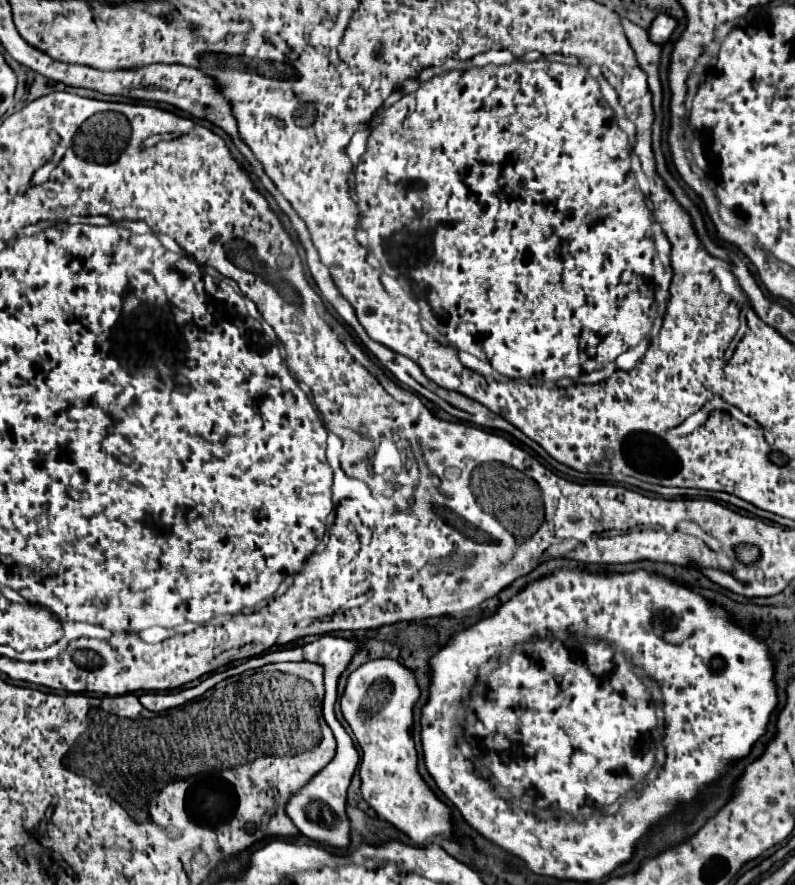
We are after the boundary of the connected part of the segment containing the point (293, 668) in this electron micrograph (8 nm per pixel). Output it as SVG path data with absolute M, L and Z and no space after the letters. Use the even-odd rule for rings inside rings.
M306 661L272 663L261 667L259 671L289 673L289 675L295 675L297 679L309 681L313 685L313 691L323 691L323 671L315 663Z

